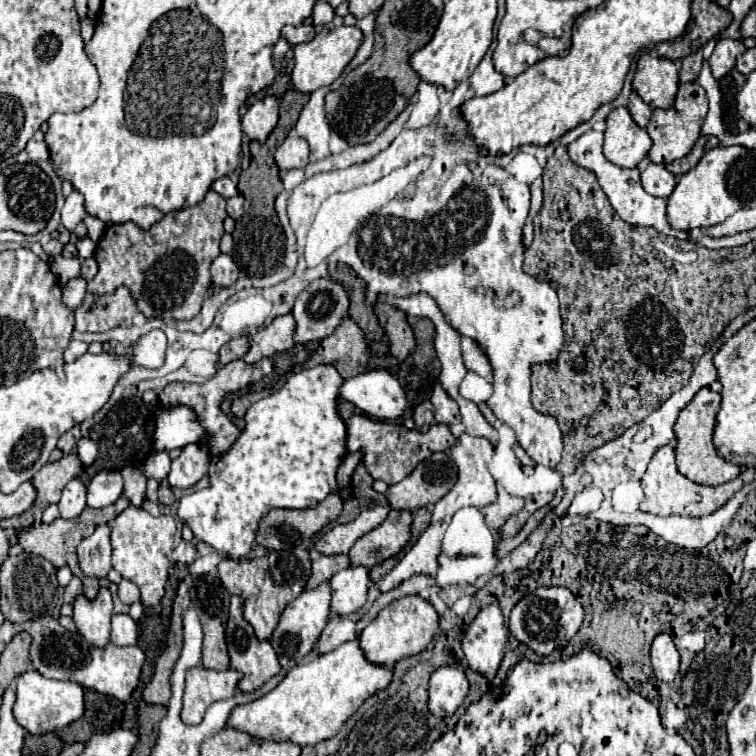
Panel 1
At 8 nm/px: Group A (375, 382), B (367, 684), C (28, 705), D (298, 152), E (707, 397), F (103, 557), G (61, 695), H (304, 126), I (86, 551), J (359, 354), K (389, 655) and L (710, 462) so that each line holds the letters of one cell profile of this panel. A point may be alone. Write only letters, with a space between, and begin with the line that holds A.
A
B
C G
D
E L
F I
H
J
K

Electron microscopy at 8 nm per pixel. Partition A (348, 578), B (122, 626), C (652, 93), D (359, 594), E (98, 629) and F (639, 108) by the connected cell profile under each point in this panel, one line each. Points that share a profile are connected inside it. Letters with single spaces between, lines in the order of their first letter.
A D
B
C
E
F

